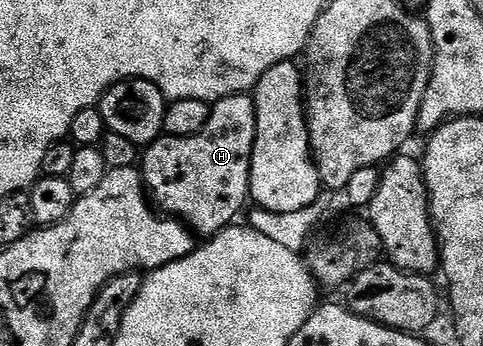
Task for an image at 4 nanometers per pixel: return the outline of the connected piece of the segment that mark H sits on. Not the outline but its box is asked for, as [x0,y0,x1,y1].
[142,94,258,238]

